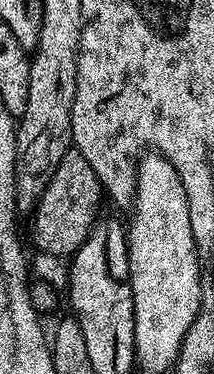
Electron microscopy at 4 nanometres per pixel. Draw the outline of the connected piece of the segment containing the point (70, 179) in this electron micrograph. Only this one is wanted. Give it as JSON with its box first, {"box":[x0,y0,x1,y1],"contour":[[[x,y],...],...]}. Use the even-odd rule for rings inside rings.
{"box":[32,148,103,256],"contour":[[[70,148],[63,156],[63,160],[59,160],[59,168],[55,168],[55,176],[51,176],[47,188],[32,211],[34,244],[45,254],[66,254],[66,256],[76,254],[87,240],[93,223],[98,221],[97,209],[100,208],[101,202],[103,203],[101,181],[95,176],[95,172],[91,172],[91,164],[87,164],[87,160],[83,160],[83,156],[78,150]]]}

